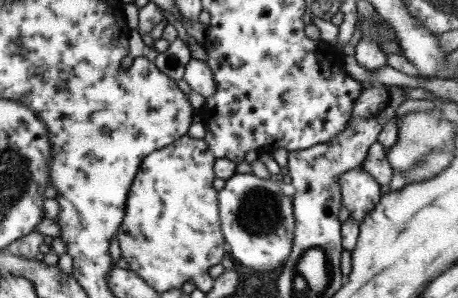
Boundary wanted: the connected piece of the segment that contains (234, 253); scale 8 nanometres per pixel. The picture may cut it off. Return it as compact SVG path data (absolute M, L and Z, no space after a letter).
M246 169L234 173L234 176L225 182L225 186L218 191L218 206L221 231L227 242L228 254L233 260L258 272L268 272L283 266L292 252L295 235L295 218L290 191L286 190L284 184L277 182L275 176L259 178Z

